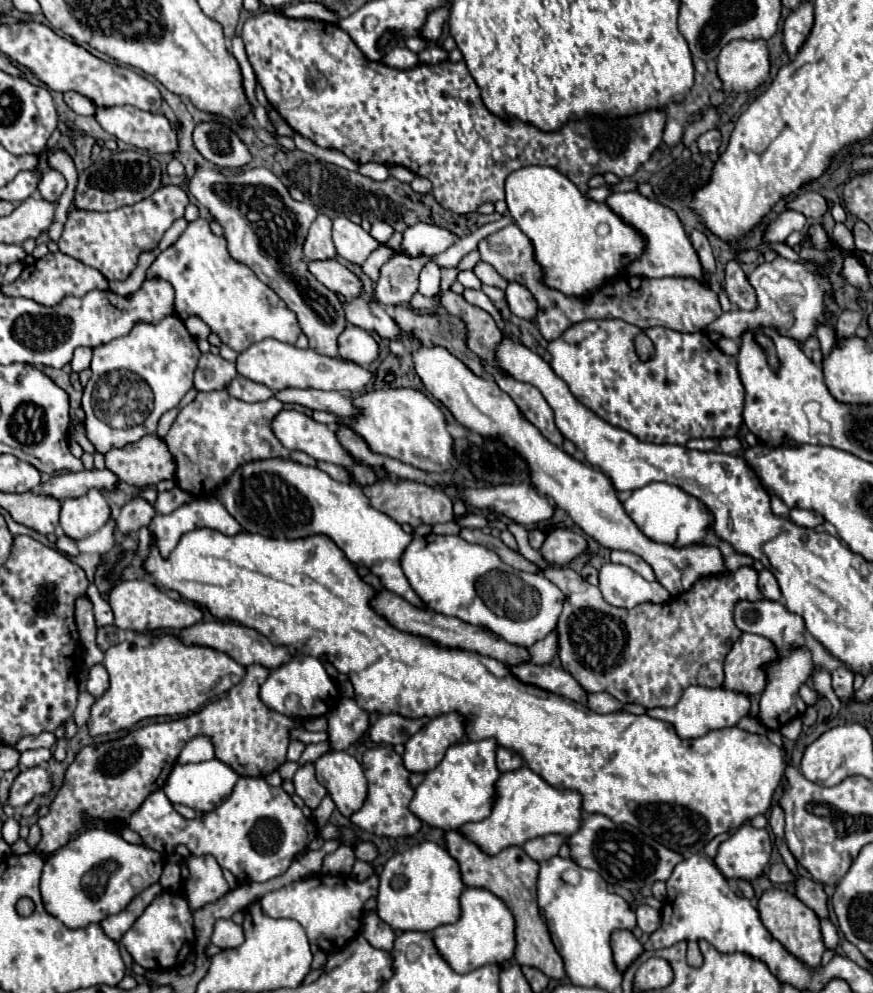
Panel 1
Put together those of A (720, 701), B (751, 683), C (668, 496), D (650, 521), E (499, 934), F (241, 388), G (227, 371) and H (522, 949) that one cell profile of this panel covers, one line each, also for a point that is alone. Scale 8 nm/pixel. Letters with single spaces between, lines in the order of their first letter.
A
B
C D
E
F
G
H

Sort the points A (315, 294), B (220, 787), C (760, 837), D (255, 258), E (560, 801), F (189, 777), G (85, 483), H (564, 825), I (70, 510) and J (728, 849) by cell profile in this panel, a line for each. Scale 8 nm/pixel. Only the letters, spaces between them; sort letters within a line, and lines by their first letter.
A D
B F
C J
E H
G
I

